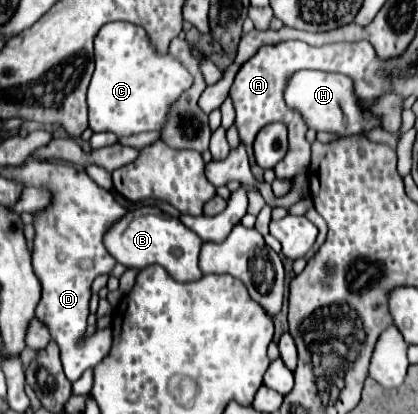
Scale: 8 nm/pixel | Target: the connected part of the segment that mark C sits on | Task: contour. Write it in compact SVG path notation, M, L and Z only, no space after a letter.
M129 22L105 24L95 36L95 72L87 94L89 128L113 132L119 138L151 130L161 132L173 104L191 84L193 76L179 58L169 52L159 54L143 28Z

